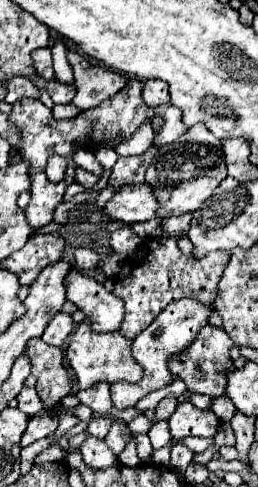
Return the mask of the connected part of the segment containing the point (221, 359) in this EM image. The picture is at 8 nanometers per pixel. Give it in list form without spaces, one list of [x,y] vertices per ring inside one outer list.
[[[208,324],[198,338],[194,340],[194,344],[190,346],[190,350],[184,350],[182,354],[176,354],[170,360],[170,370],[174,374],[174,378],[182,378],[186,382],[186,386],[190,390],[194,390],[196,394],[208,394],[208,396],[220,396],[224,394],[226,388],[226,370],[232,370],[232,360],[230,360],[230,348],[232,348],[232,338],[226,334],[226,330],[216,328],[212,324]]]

